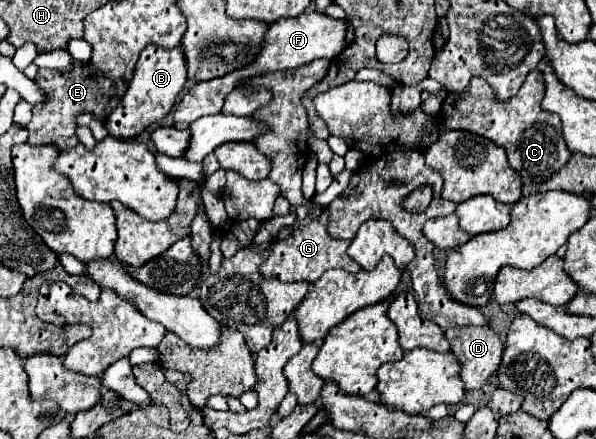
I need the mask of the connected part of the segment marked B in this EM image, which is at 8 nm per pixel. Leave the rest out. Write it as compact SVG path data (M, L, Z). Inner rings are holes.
M154 44L144 48L136 62L136 70L126 94L106 118L108 134L112 138L124 138L124 140L136 138L138 134L142 134L142 130L162 120L172 110L172 106L176 104L176 96L180 94L184 84L186 84L186 60L182 48L174 48L170 52Z

